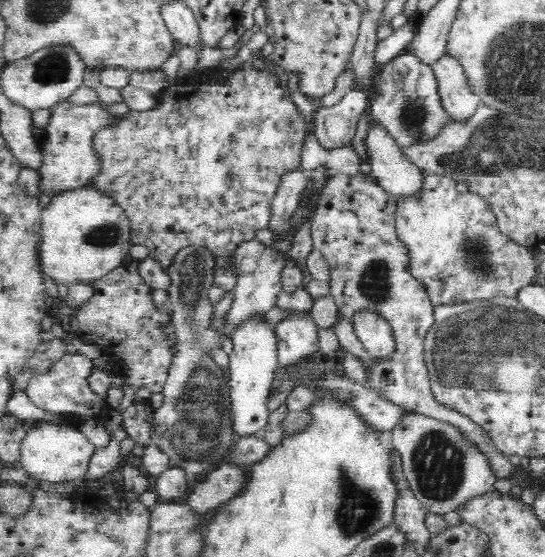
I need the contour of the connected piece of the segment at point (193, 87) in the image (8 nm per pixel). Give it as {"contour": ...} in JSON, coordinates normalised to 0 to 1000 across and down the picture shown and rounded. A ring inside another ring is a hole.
{"contour":[[[440,122],[433,124],[426,135],[422,135],[422,142],[415,142],[409,145],[406,138],[398,138],[393,133],[391,126],[378,126],[374,131],[360,131],[349,135],[341,140],[341,145],[336,153],[325,153],[317,147],[316,154],[301,165],[301,169],[294,174],[292,189],[286,196],[279,196],[279,199],[264,199],[264,203],[253,203],[251,199],[237,197],[235,203],[228,205],[218,212],[209,212],[209,221],[206,221],[206,228],[198,228],[198,232],[183,232],[174,239],[174,253],[171,255],[171,262],[174,269],[182,273],[183,280],[187,280],[187,307],[183,307],[183,314],[174,321],[169,321],[169,334],[180,338],[180,341],[191,341],[193,345],[202,345],[209,355],[213,355],[213,363],[220,366],[233,379],[233,384],[239,388],[242,395],[242,415],[240,415],[240,436],[242,440],[257,438],[264,440],[272,445],[273,461],[284,465],[294,472],[294,478],[299,479],[299,485],[306,490],[306,476],[314,467],[314,461],[330,447],[338,447],[349,440],[358,442],[378,442],[396,461],[409,461],[424,472],[428,467],[428,447],[437,440],[444,431],[461,431],[468,425],[468,415],[477,409],[488,409],[490,400],[495,390],[495,370],[501,361],[501,354],[506,350],[510,343],[510,336],[514,332],[514,325],[519,321],[519,314],[532,311],[532,307],[539,307],[549,303],[549,293],[552,284],[552,271],[556,269],[558,260],[558,244],[560,235],[556,235],[556,217],[545,203],[543,192],[538,190],[538,185],[519,171],[521,160],[516,153],[516,140],[512,135],[495,133],[494,129],[473,127],[466,122]]]}

